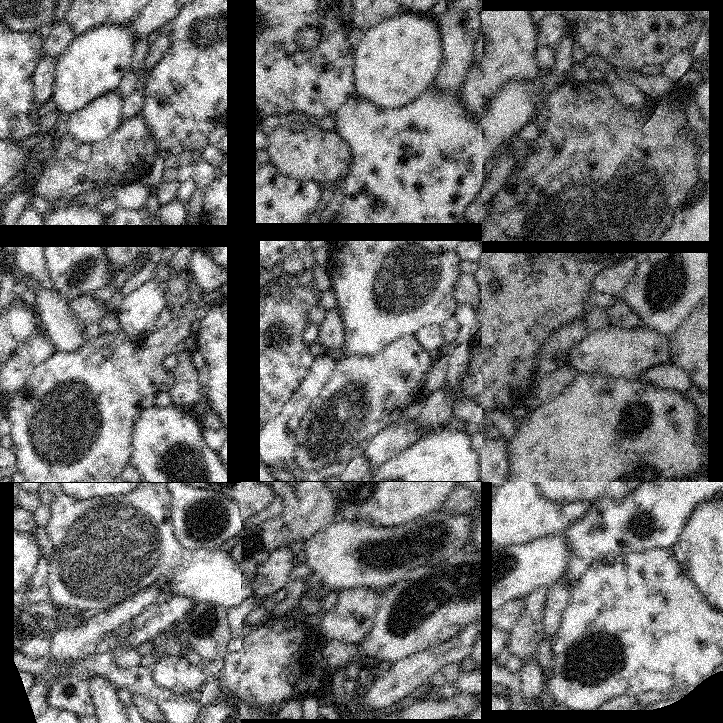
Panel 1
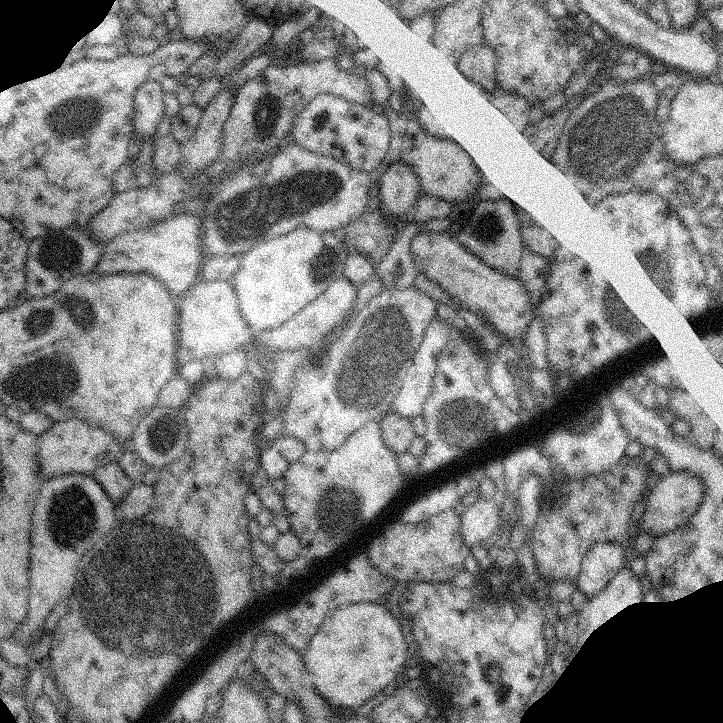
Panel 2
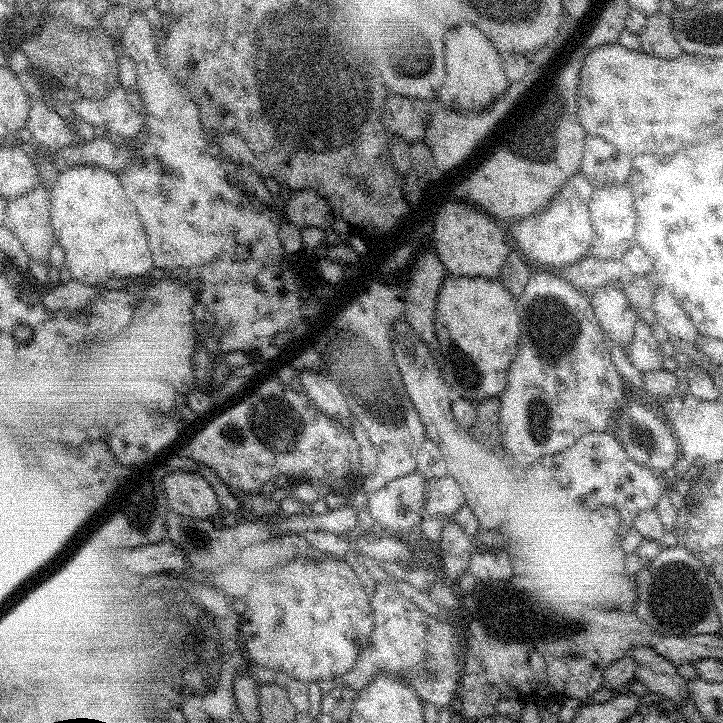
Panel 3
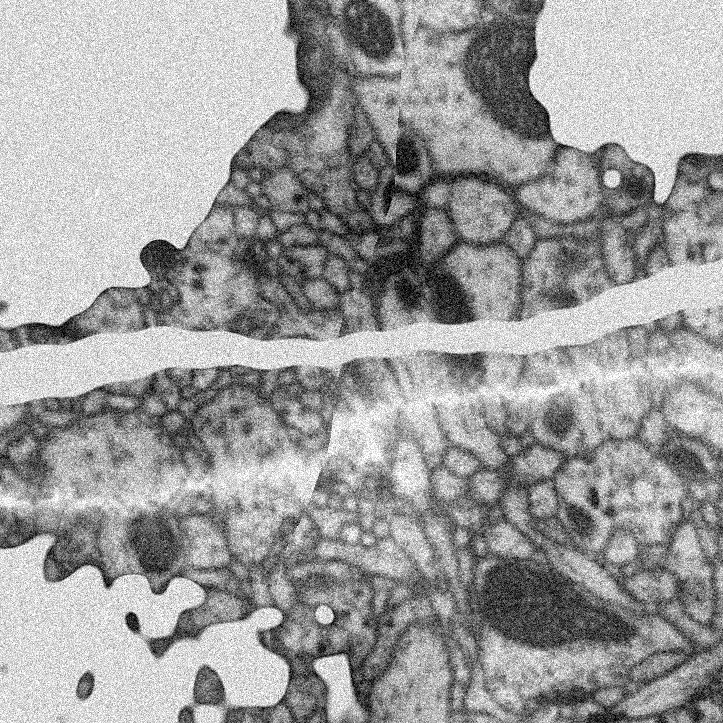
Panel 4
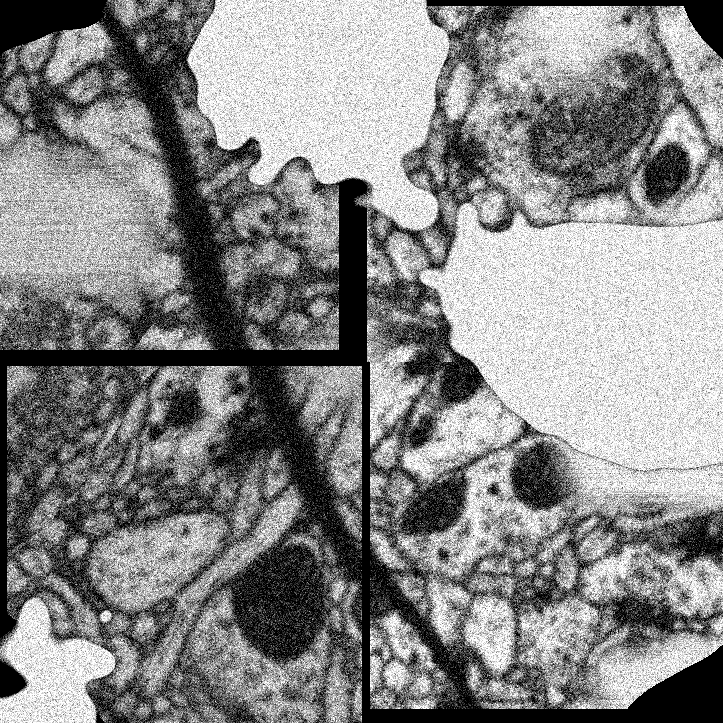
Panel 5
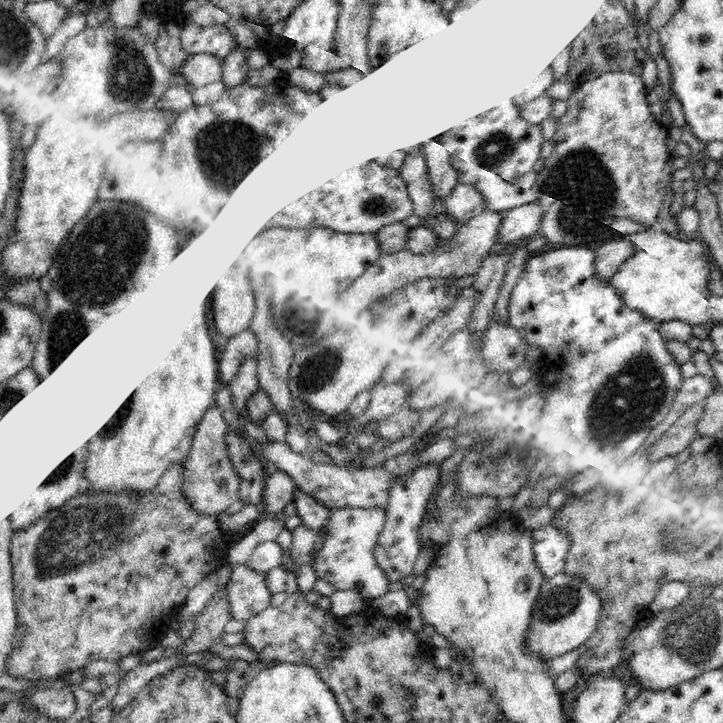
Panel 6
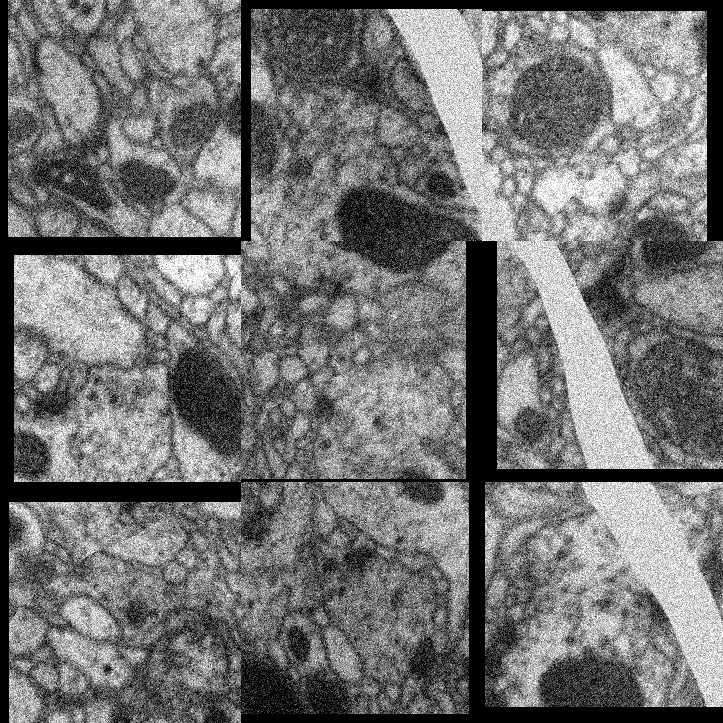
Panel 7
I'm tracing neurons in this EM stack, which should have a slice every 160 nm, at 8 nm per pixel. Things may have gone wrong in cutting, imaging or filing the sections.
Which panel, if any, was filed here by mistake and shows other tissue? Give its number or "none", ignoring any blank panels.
7

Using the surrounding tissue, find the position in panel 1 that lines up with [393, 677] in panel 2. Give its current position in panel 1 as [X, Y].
[372, 24]

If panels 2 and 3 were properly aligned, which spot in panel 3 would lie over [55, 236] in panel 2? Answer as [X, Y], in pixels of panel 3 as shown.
[630, 180]

